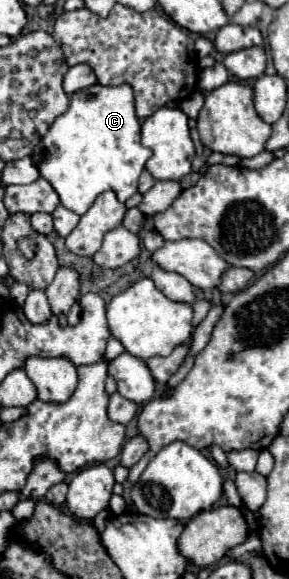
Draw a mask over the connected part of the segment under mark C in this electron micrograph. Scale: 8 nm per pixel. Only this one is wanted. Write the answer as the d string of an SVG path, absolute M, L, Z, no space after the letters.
M93 84L71 94L69 108L61 114L41 142L33 148L31 160L57 192L61 204L79 216L89 210L93 200L113 190L119 202L137 192L137 180L151 150L141 146L141 124L135 116L133 88Z

